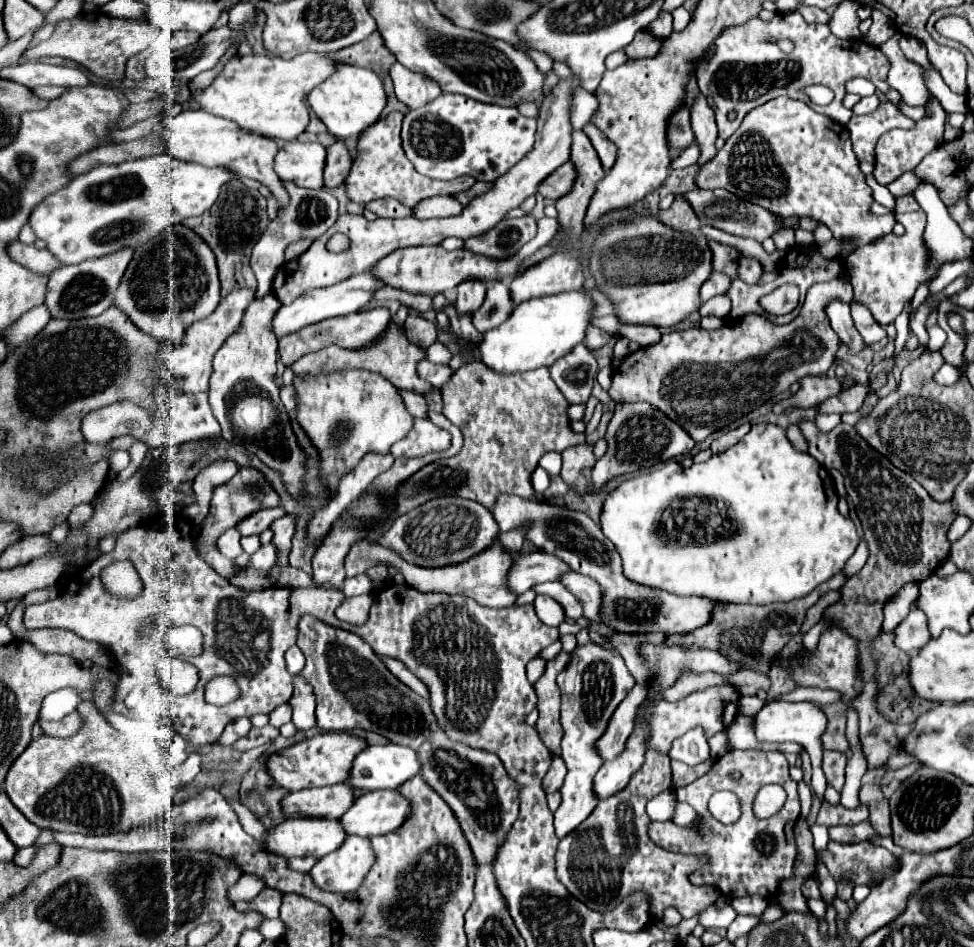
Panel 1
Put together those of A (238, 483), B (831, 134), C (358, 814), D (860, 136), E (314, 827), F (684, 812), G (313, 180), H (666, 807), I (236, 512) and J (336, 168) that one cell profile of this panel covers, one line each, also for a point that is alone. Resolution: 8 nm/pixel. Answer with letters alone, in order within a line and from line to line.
A I
B
C
D
E
F
G
H
J

